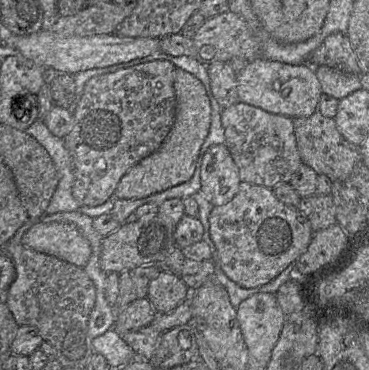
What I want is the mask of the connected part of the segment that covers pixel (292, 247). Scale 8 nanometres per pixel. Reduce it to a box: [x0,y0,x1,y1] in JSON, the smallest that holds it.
[209,182,314,288]

